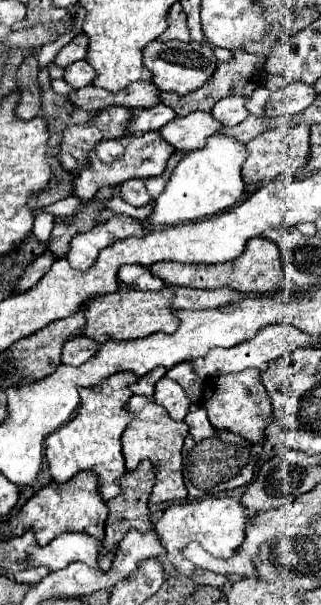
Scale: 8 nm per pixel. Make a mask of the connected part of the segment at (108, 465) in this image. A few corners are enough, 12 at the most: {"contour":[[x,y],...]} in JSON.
{"contour":[[117,372],[81,390],[81,410],[45,440],[57,482],[99,474],[101,496],[121,492],[121,434],[133,416]]}

